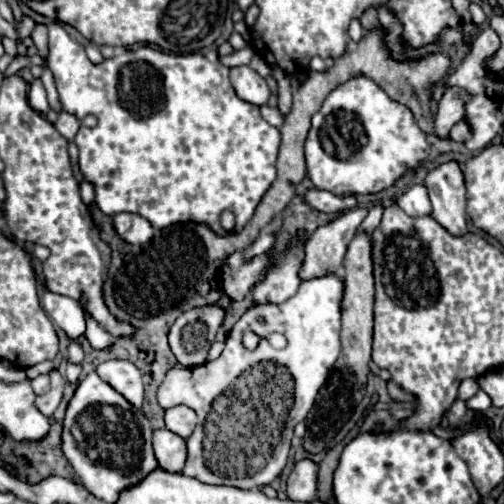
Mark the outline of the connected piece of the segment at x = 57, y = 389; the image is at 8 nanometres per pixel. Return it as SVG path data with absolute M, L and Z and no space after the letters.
M52 370L50 378L52 378L52 388L46 394L36 398L36 408L48 418L56 412L56 408L60 404L60 398L62 398L62 390L64 390L64 378L58 370Z

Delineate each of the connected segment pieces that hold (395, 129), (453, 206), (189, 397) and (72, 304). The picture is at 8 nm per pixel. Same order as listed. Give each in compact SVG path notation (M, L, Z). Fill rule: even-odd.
M366 76L352 78L328 94L306 138L306 166L312 184L336 196L380 192L410 168L418 168L426 156L426 134L414 122L412 112Z
M450 160L428 172L424 180L430 202L432 216L454 236L466 234L466 188L464 176L458 162Z
M324 274L318 278L304 280L300 290L282 304L258 304L248 310L226 336L226 346L218 360L206 362L204 366L194 368L172 368L168 370L164 382L158 386L158 404L166 410L178 404L192 408L198 414L198 426L188 438L188 460L182 470L184 476L192 476L206 484L228 484L238 488L260 488L272 484L282 468L286 466L290 440L294 436L294 424L302 422L310 412L318 390L326 384L332 364L340 354L340 304L344 294L344 276L342 274ZM264 316L266 324L260 324L256 318ZM252 330L260 336L260 344L254 352L248 352L242 346L242 332ZM280 332L286 336L288 344L282 350L274 350L268 344L268 336ZM238 380L238 398L226 396L230 386Z
M44 292L42 296L42 308L48 314L48 318L66 332L70 340L78 340L86 332L86 318L82 306L78 306L76 300L68 296L60 296L54 292Z

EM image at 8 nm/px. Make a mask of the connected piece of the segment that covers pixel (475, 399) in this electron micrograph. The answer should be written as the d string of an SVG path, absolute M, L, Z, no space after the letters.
M478 390L476 396L472 396L470 400L466 400L466 406L470 410L474 410L474 412L484 412L486 408L492 406L492 400L490 400L490 396L484 390Z

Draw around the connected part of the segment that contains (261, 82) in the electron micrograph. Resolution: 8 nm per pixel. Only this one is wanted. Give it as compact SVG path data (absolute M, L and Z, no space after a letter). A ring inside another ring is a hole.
M250 66L230 68L230 82L242 100L256 106L264 106L268 102L270 90L266 86L266 80Z

